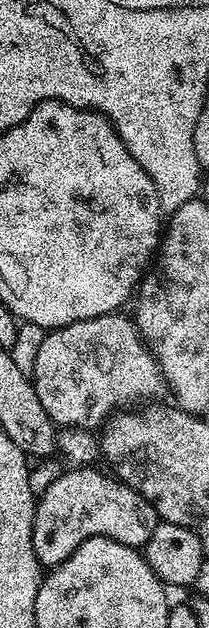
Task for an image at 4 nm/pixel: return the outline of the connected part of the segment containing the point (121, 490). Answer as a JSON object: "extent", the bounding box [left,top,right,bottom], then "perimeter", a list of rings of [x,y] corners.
{"extent":[31,465,160,569],"perimeter":[[[79,465],[70,469],[64,470],[36,502],[31,540],[40,566],[50,569],[63,563],[80,544],[94,536],[105,536],[136,549],[146,546],[160,522],[153,505],[132,487],[97,471],[94,466]]]}

